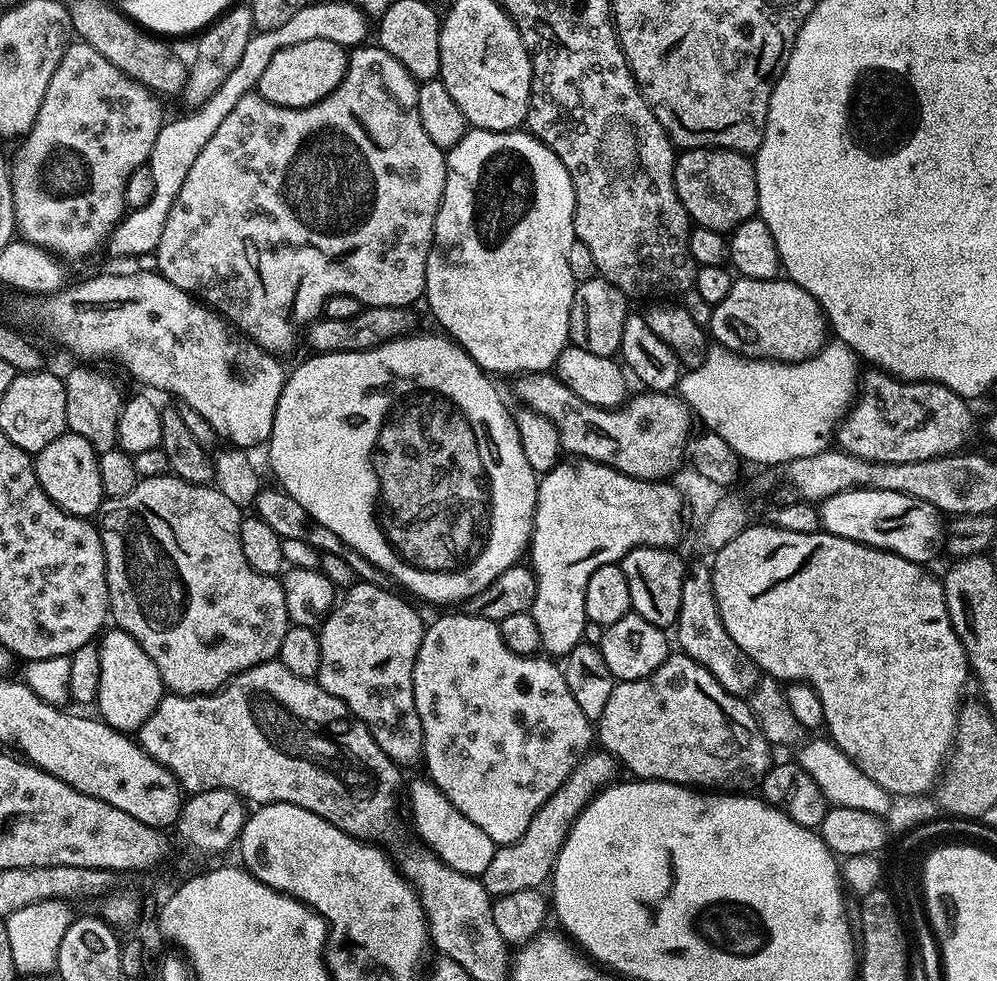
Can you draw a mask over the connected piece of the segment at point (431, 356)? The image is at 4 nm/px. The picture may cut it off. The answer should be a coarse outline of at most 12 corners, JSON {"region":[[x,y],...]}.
{"region":[[405,334],[287,373],[275,483],[401,589],[521,563],[497,381]]}

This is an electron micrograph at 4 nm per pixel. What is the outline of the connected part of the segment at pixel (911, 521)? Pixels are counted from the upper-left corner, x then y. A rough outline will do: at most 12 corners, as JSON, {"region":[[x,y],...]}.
{"region":[[851,488],[819,501],[823,531],[927,565],[940,509]]}

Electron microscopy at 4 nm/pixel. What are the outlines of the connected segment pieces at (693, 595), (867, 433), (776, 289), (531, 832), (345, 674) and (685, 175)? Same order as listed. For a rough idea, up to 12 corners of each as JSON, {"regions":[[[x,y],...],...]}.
{"regions":[[[707,563],[684,569],[679,651],[741,698],[762,673],[726,634]],[[872,366],[834,432],[878,464],[954,456],[976,420],[930,380]],[[787,278],[733,279],[711,339],[749,360],[799,364],[830,332]],[[589,754],[518,842],[497,847],[489,896],[539,889],[572,823],[613,783],[611,756]],[[357,582],[319,625],[318,683],[397,765],[424,754],[423,620]],[[728,148],[675,157],[678,198],[728,234],[757,215],[756,165]]]}

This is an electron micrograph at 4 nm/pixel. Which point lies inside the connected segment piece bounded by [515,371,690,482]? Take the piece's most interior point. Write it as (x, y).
(647, 439)

